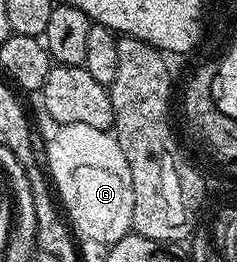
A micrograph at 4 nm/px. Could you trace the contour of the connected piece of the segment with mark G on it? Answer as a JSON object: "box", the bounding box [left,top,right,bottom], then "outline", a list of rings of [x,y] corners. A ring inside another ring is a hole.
{"box":[45,124,135,246],"outline":[[[62,124],[56,131],[45,148],[49,159],[47,172],[72,231],[80,238],[91,238],[110,246],[130,235],[135,190],[131,186],[131,166],[127,166],[127,158],[123,158],[116,135],[82,124]]]}

